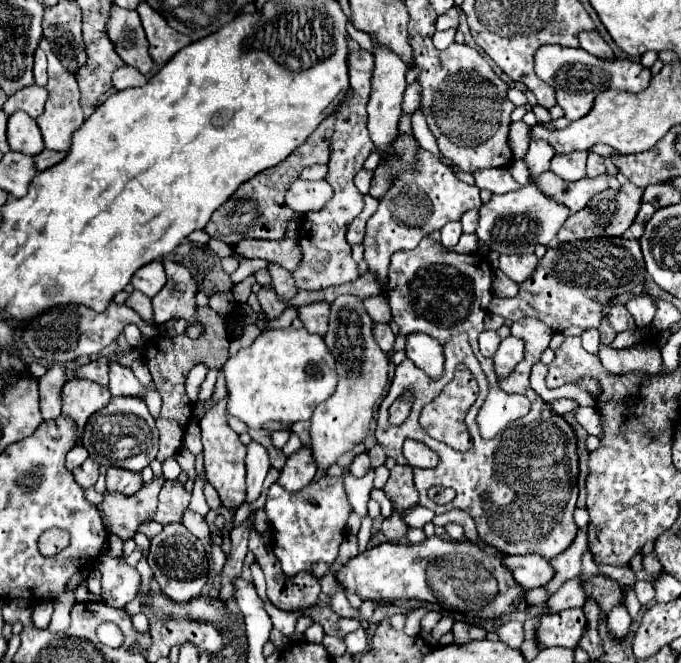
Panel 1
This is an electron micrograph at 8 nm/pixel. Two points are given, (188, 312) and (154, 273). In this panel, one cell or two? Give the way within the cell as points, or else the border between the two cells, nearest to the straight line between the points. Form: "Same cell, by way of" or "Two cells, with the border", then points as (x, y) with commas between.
Two cells, with the border (151, 299), (158, 292), (160, 292), (160, 290), (162, 290), (162, 288), (166, 285), (167, 282), (166, 271), (163, 267), (161, 260)

